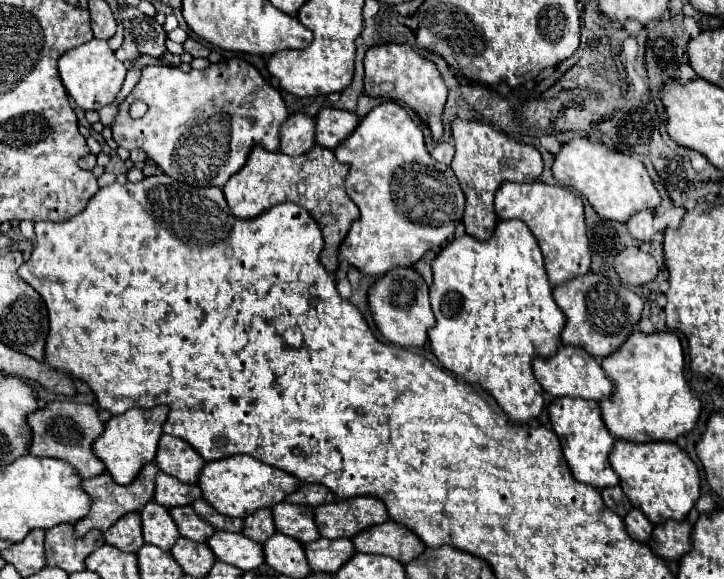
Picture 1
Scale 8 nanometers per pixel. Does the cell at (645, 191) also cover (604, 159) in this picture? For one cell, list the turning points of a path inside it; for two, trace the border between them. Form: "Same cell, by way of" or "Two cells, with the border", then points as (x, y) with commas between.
Same cell, by way of (616, 175)

